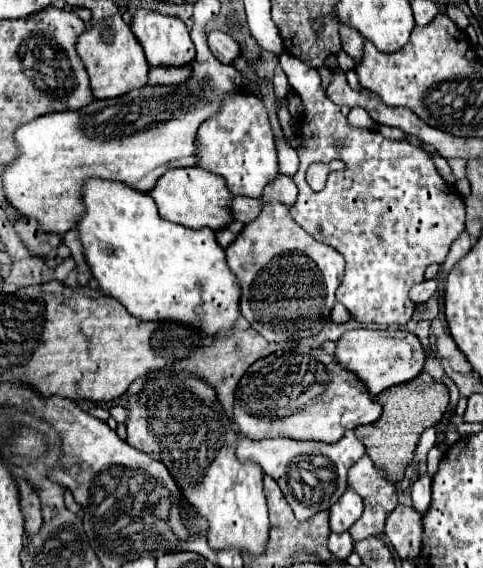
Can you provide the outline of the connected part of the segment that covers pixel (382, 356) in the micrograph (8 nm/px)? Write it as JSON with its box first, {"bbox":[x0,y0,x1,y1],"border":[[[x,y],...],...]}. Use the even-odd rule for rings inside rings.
{"bbox":[335,330,425,396],"border":[[[349,330],[337,340],[335,358],[339,366],[353,372],[369,390],[371,396],[377,396],[389,386],[407,382],[423,370],[425,352],[419,338],[411,332],[401,330]]]}

